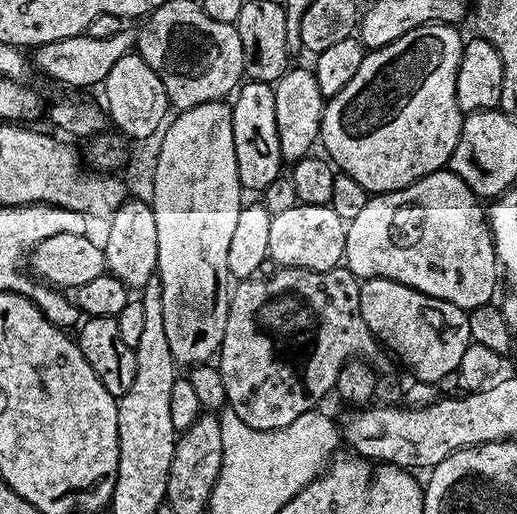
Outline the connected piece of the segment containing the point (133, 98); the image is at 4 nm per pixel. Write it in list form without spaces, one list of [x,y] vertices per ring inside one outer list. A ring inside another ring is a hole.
[[[129,54],[113,65],[113,70],[109,70],[109,74],[103,79],[101,91],[107,99],[105,112],[110,123],[115,123],[125,135],[132,136],[135,142],[148,138],[159,125],[160,119],[169,111],[161,78],[157,78],[157,74],[153,74],[150,66],[137,54]]]

